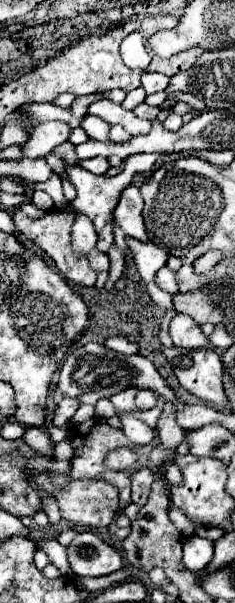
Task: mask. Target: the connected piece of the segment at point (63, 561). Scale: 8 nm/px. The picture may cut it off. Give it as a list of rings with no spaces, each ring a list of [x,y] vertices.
[[[55,539],[49,541],[39,541],[39,549],[43,549],[49,557],[49,561],[61,571],[61,575],[67,575],[71,571],[71,565],[67,561],[67,549],[59,545]]]

